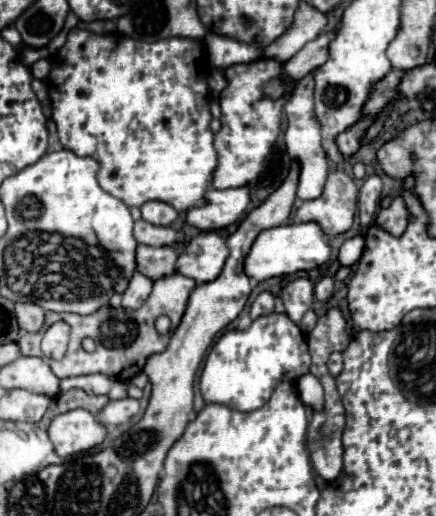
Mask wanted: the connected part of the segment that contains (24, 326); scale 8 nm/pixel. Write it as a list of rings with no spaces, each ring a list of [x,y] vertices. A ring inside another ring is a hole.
[[[16,303],[16,321],[22,331],[38,333],[44,323],[44,309],[36,303]]]

